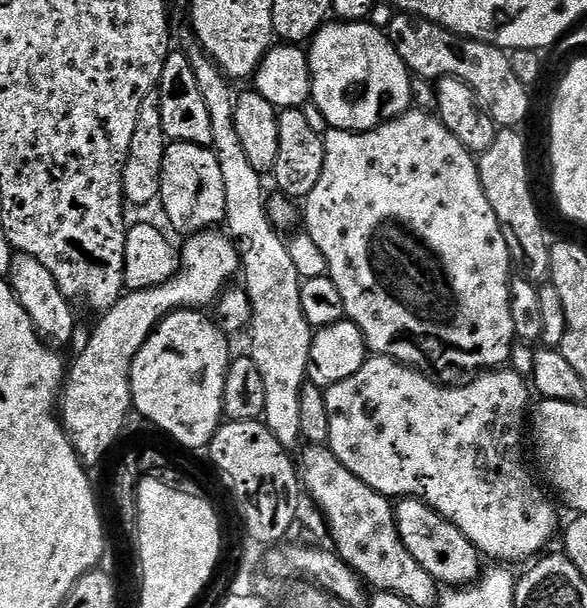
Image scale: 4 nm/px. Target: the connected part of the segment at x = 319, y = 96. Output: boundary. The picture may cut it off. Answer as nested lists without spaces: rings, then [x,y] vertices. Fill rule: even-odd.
[[[346,21],[344,23],[326,23],[308,42],[309,70],[313,84],[312,104],[317,104],[326,126],[334,129],[344,129],[346,133],[366,133],[368,129],[387,121],[395,121],[407,112],[413,105],[411,91],[411,74],[403,59],[389,42],[388,36],[364,21]]]

